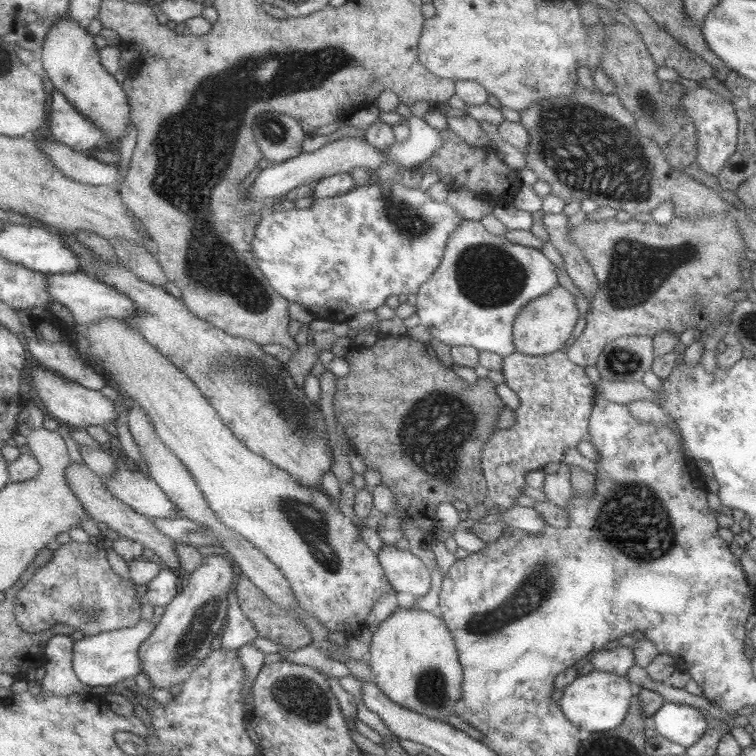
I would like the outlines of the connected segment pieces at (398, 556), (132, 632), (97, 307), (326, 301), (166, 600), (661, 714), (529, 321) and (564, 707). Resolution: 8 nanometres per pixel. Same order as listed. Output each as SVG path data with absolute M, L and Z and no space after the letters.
M403 542L394 545L383 543L378 557L397 593L423 596L429 590L430 570Z
M143 619L139 622L139 625L133 628L115 630L91 637L84 636L82 639L75 641L75 656L73 656L73 665L75 673L81 679L81 682L84 682L83 684L87 684L87 686L91 687L109 687L117 684L117 682L123 682L125 678L129 678L131 675L135 676L140 674L144 669L144 664L141 663L140 660L141 645L148 641L148 638L153 636L153 632L155 632L158 624L159 620L157 619L151 619L149 622Z
M83 270L72 273L50 274L46 277L49 279L49 287L51 287L49 295L56 302L63 304L70 310L77 326L89 326L109 317L126 319L127 317L139 315L139 310L136 310L136 303L133 299L119 290L96 280Z
M372 183L339 197L314 199L304 210L295 208L265 214L252 242L253 254L281 297L306 307L315 319L347 322L359 312L378 310L389 296L417 296L421 286L440 265L449 236L463 222L450 204L438 203L419 188L411 189L402 183L391 187Z
M166 567L158 572L148 584L146 594L143 597L145 602L154 606L165 608L173 602L173 599L180 593L179 581L182 574Z
M663 704L653 713L650 723L655 734L687 748L695 744L705 732L705 719L701 710L681 704Z
M557 285L547 294L535 300L529 300L518 310L511 327L513 348L529 356L546 355L557 351L563 343L570 341L570 334L577 318L579 313L575 308L574 296Z
M591 671L585 676L578 676L563 689L558 701L561 713L577 728L587 732L608 732L624 719L633 702L635 688L625 676Z

